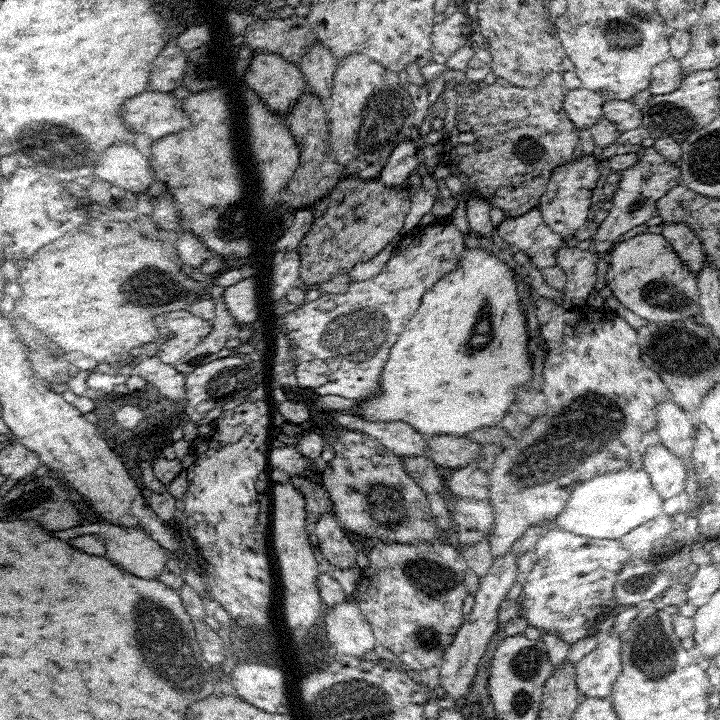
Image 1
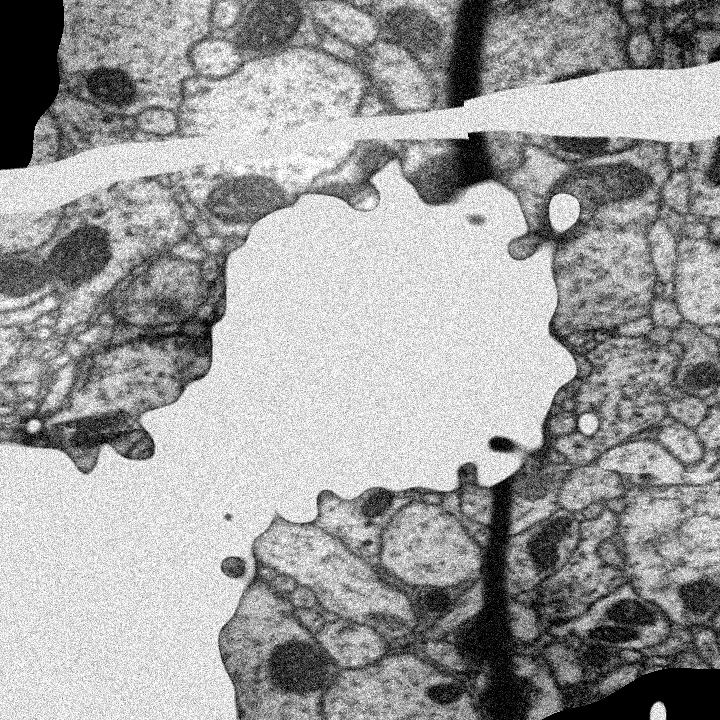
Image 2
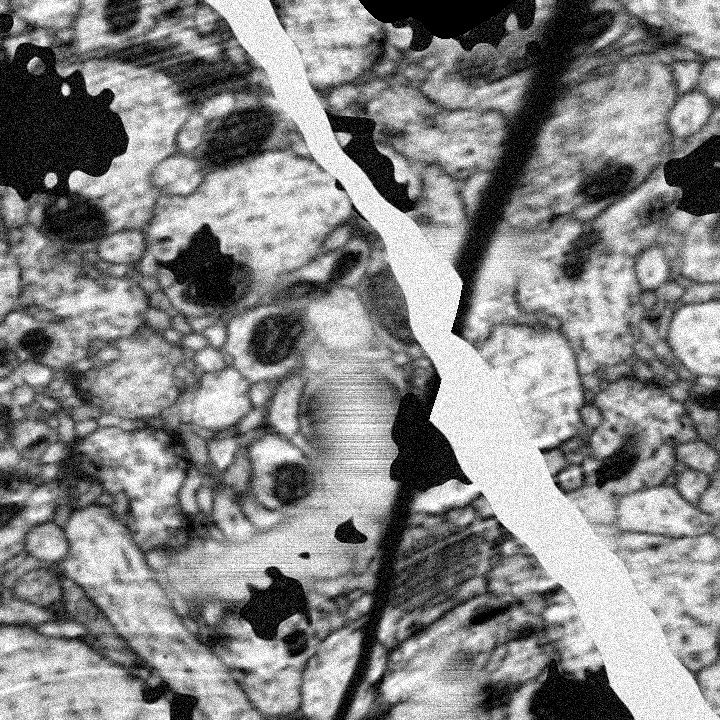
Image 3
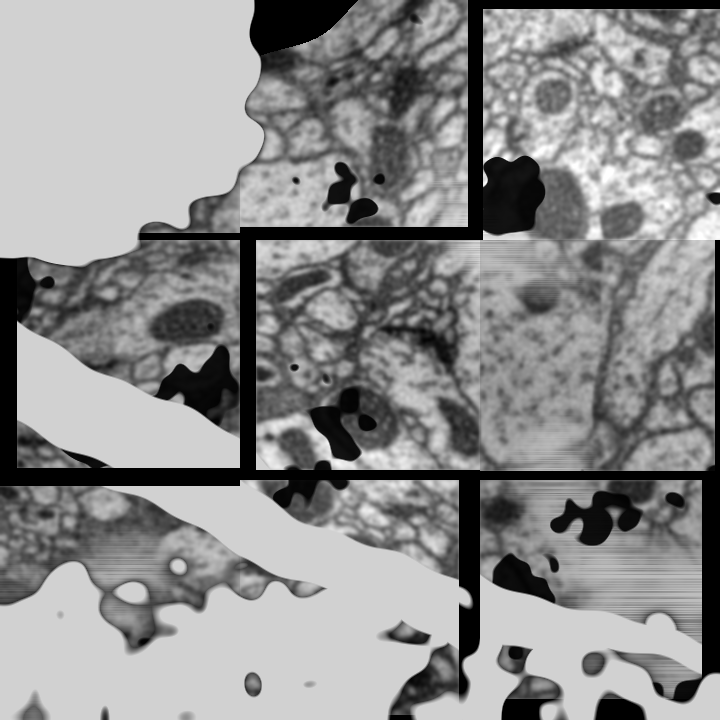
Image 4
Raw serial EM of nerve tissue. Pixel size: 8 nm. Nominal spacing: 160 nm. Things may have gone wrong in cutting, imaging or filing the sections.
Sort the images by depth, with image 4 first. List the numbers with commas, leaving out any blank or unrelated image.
4, 1, 3, 2

